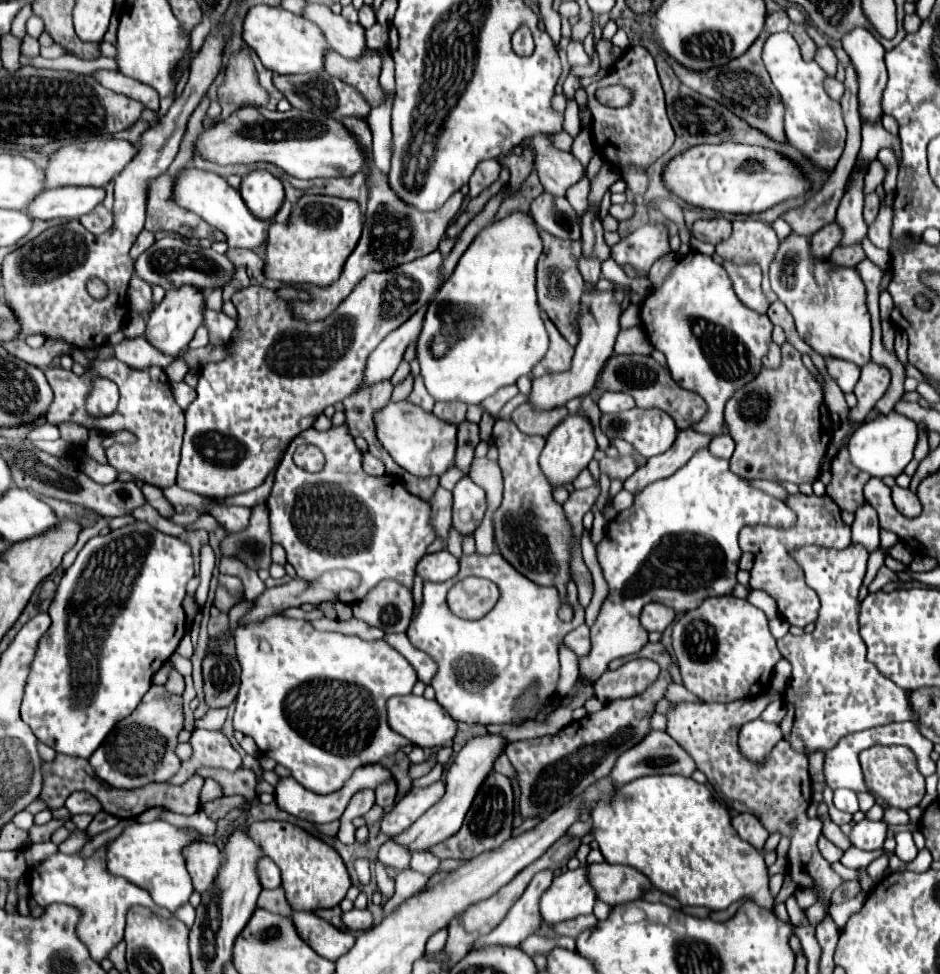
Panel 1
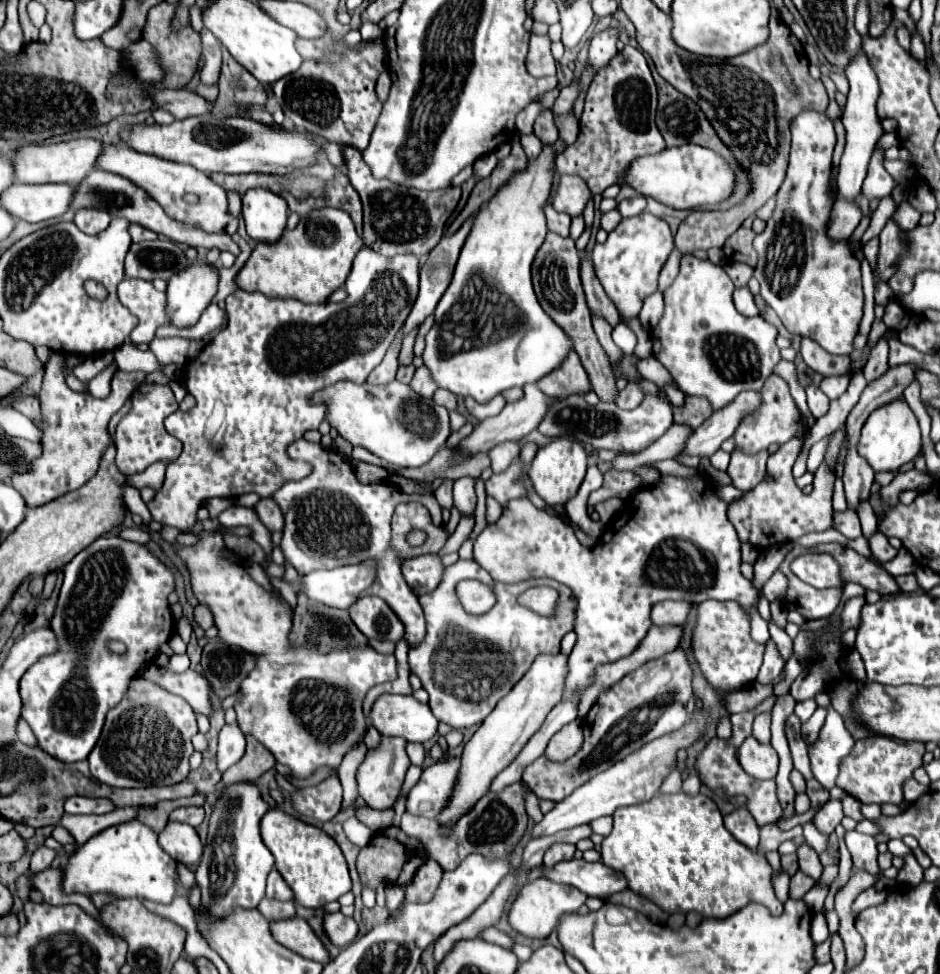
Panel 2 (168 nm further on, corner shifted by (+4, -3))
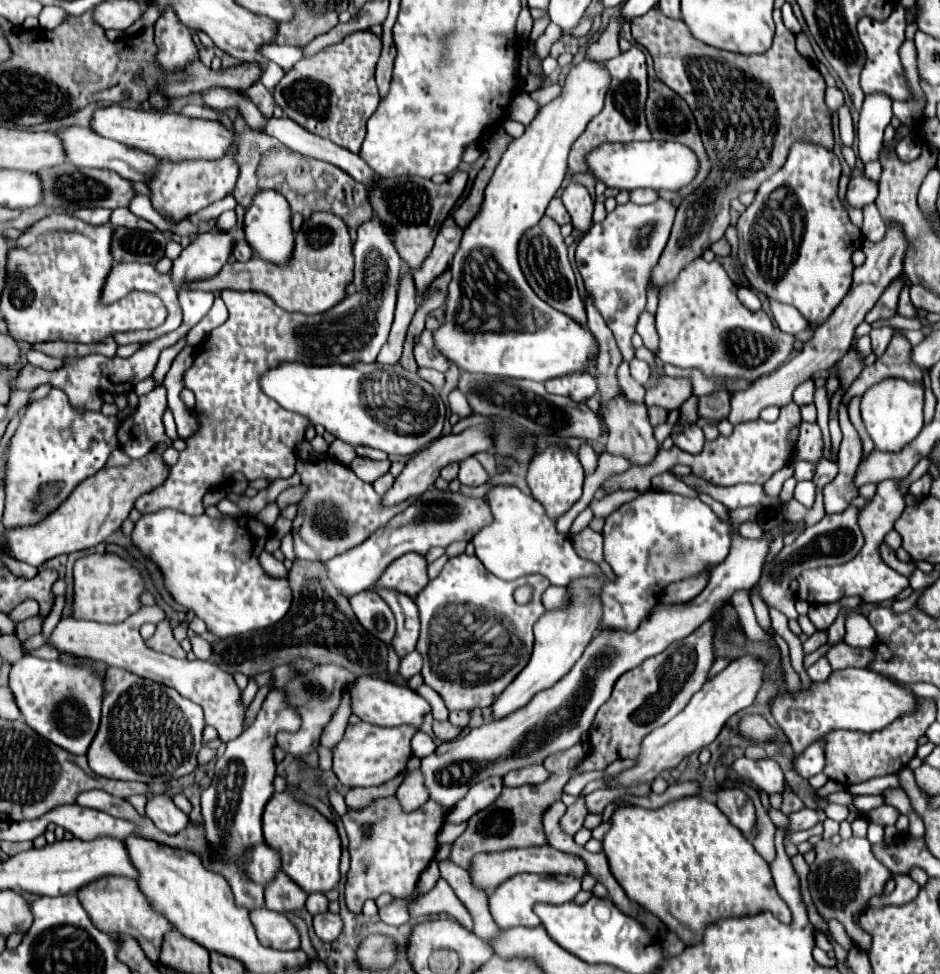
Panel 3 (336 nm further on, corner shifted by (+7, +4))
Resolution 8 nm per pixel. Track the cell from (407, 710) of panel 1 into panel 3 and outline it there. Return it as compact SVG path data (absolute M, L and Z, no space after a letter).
M359 676L349 688L351 694L351 712L359 716L359 720L377 724L377 726L401 726L401 724L411 724L411 726L421 726L423 716L431 712L431 706L411 688L397 686L393 682L381 680L381 678L371 678L371 676Z

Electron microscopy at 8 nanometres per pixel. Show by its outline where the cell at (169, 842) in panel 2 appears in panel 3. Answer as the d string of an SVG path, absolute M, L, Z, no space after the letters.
M153 794L147 798L147 804L145 804L145 814L157 824L159 830L167 832L167 834L177 834L181 832L187 822L189 822L189 816L183 814L171 798L167 798L165 794Z

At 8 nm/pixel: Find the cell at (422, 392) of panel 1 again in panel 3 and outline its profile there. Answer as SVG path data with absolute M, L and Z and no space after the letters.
M433 330L421 332L419 342L415 344L415 360L417 360L417 366L421 366L421 368L435 368L439 372L447 372L449 360L445 360L445 356L441 356L441 352L437 352L437 348L433 344Z

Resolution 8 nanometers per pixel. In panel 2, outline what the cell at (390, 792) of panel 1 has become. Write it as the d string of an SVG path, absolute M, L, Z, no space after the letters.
M382 737L382 743L378 749L368 749L366 759L358 767L358 773L356 773L360 797L366 801L368 807L372 807L372 809L394 807L394 803L400 795L402 783L404 783L404 775L410 767L410 759L408 759L404 747L406 747L406 741L400 737Z

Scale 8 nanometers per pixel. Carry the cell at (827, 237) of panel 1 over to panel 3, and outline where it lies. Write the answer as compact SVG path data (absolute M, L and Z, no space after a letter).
M855 176L849 182L849 190L847 190L847 200L851 206L863 208L865 204L875 202L877 198L877 182L867 178L867 176Z

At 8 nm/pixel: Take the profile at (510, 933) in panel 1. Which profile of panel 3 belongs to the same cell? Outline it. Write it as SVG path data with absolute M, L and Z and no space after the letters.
M579 796L577 802L571 804L571 806L567 808L565 816L561 818L561 826L563 826L563 830L569 832L569 834L575 834L579 828L583 828L583 820L585 820L587 814L589 814L589 810L587 810L585 798Z

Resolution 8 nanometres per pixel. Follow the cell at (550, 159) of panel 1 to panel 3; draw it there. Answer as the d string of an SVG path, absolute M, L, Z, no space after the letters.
M571 182L565 188L561 200L573 220L573 228L579 230L579 234L587 234L593 224L593 198L589 196L587 188Z

